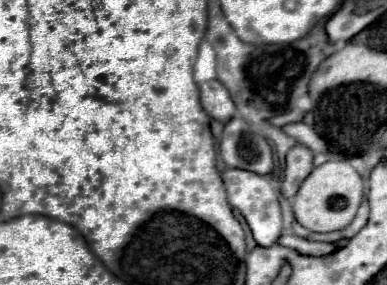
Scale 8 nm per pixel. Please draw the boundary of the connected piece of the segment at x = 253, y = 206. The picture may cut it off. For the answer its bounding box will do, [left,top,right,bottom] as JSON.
[222,169,282,247]

